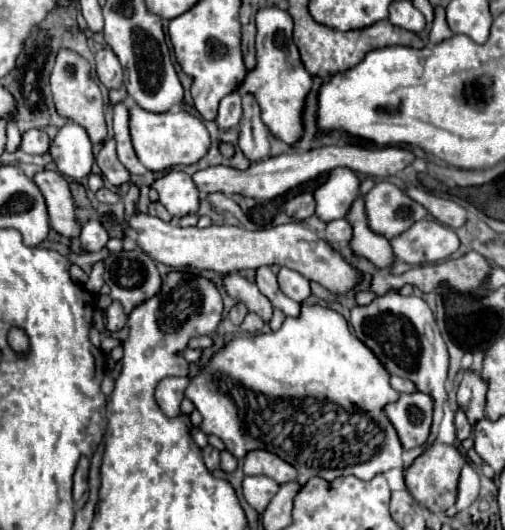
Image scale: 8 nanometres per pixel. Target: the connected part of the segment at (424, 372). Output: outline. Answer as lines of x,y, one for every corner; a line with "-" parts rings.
389,289
385,295
375,297
369,305
353,307
351,325
355,329
355,335
381,359
389,373
411,379
421,393
429,393
435,399
433,427
429,437
429,441
433,441
437,427
443,419
443,401
447,399
445,381
449,353
429,305
421,297
405,297
399,293
399,289

